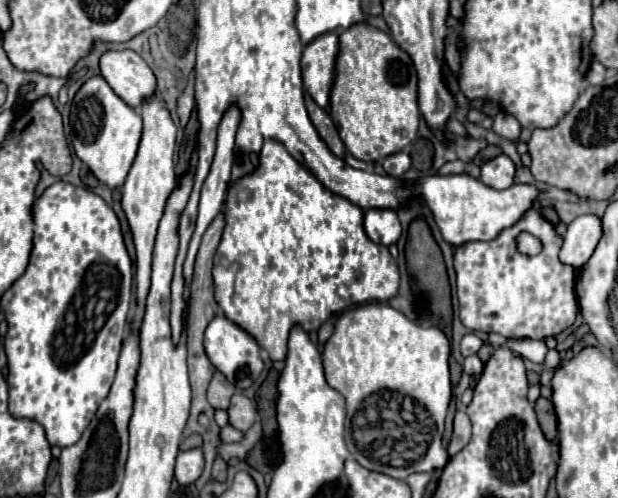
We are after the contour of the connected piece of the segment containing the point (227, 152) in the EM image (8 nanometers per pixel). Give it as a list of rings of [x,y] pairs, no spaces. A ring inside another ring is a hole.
[[[229,108],[227,114],[223,116],[221,124],[219,124],[219,132],[217,132],[217,152],[215,152],[215,158],[213,158],[213,164],[211,164],[211,172],[201,188],[201,200],[199,200],[199,214],[197,214],[197,226],[195,226],[195,232],[191,236],[191,242],[189,242],[189,252],[187,252],[187,258],[185,258],[185,282],[187,282],[187,292],[185,296],[189,296],[189,284],[191,284],[191,276],[193,276],[193,264],[195,264],[195,256],[197,256],[197,250],[199,250],[199,242],[201,242],[201,236],[203,232],[207,230],[207,226],[211,224],[211,220],[221,212],[223,208],[223,202],[225,202],[225,190],[227,190],[227,182],[229,182],[229,174],[231,174],[231,168],[233,168],[233,146],[235,146],[235,132],[237,132],[237,124],[239,124],[239,112],[237,108]]]

